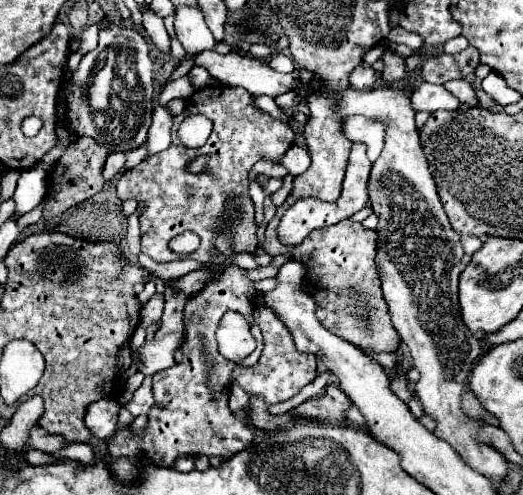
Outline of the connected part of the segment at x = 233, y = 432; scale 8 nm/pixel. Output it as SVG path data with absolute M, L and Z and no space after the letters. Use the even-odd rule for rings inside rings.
M225 268L217 272L217 280L209 282L199 294L187 300L185 304L185 334L187 342L181 346L183 360L167 370L161 370L153 376L153 394L155 404L149 410L149 422L143 436L135 436L131 428L117 430L107 442L107 452L111 458L135 456L157 466L173 466L177 456L223 456L229 458L245 450L253 440L253 430L245 426L227 406L233 362L223 358L217 350L215 330L221 316L229 310L239 312L247 318L251 334L257 336L257 348L239 364L257 364L263 350L263 336L259 326L253 320L251 294L255 292L253 282L245 276L241 268Z

